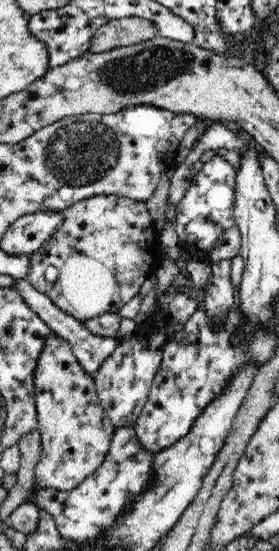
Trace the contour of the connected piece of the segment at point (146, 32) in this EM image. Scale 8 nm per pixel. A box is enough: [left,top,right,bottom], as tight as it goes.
[88,17,158,53]

